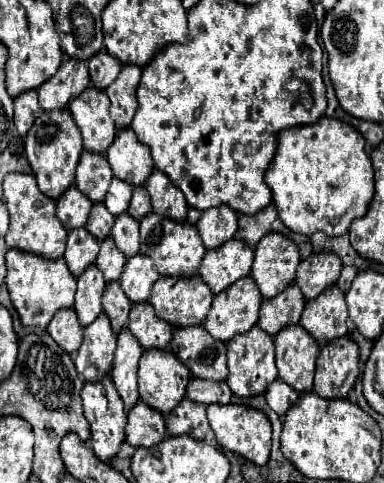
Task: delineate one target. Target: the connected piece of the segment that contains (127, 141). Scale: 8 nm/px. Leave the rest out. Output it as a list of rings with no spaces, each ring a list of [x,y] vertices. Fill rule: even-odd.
[[[121,128],[117,132],[113,144],[107,150],[107,160],[117,178],[123,178],[123,182],[135,186],[145,184],[153,172],[153,158],[149,154],[149,148],[137,142],[137,136],[131,128]]]

